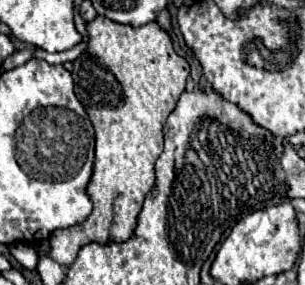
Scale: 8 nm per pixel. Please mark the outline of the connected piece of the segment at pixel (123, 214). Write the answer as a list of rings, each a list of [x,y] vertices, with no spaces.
[[[96,17],[94,21],[86,23],[88,31],[88,47],[86,51],[72,63],[72,77],[74,77],[74,93],[88,111],[88,117],[94,125],[96,133],[96,161],[94,161],[94,175],[88,185],[88,193],[94,201],[94,209],[88,219],[80,225],[70,229],[54,231],[49,237],[49,256],[60,265],[72,265],[80,247],[90,241],[108,243],[116,241],[122,243],[132,237],[136,227],[136,217],[142,209],[146,193],[154,185],[154,163],[162,153],[162,125],[166,123],[168,115],[174,111],[178,97],[186,89],[186,79],[190,75],[190,65],[184,57],[180,57],[174,47],[170,35],[156,23],[150,21],[142,27],[120,25],[108,21],[108,17]]]

